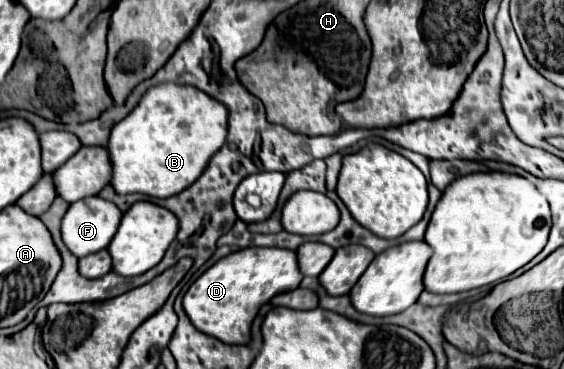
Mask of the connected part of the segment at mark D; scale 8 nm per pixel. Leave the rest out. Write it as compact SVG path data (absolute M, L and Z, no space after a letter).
M246 247L216 261L190 285L184 295L184 311L198 331L230 345L248 345L250 325L260 305L278 293L296 289L302 277L294 251L280 247Z

